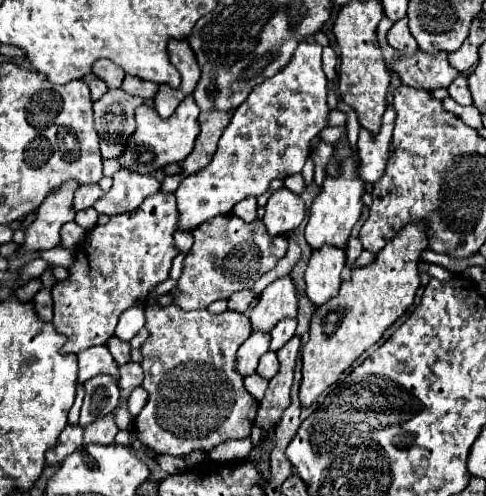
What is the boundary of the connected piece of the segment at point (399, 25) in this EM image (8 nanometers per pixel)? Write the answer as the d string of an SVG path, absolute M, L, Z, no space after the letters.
M405 17L405 19L401 19L401 21L397 21L393 27L391 27L391 31L389 31L389 35L387 35L387 43L393 47L393 49L397 49L397 51L401 51L403 55L395 55L395 59L399 59L399 57L409 57L409 55L413 55L415 51L417 51L417 41L413 39L413 35L409 33L409 19Z

